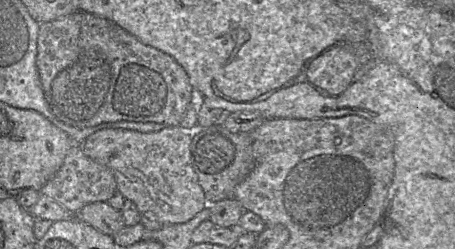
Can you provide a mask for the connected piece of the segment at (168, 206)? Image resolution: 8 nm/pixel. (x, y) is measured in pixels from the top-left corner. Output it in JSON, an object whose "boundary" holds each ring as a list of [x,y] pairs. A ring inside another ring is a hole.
{"boundary":[[[180,126],[166,127],[157,133],[141,133],[118,128],[95,132],[81,147],[90,159],[112,171],[118,191],[139,208],[142,225],[150,230],[162,230],[189,222],[207,206],[204,189],[193,166],[192,140],[190,133]]]}

